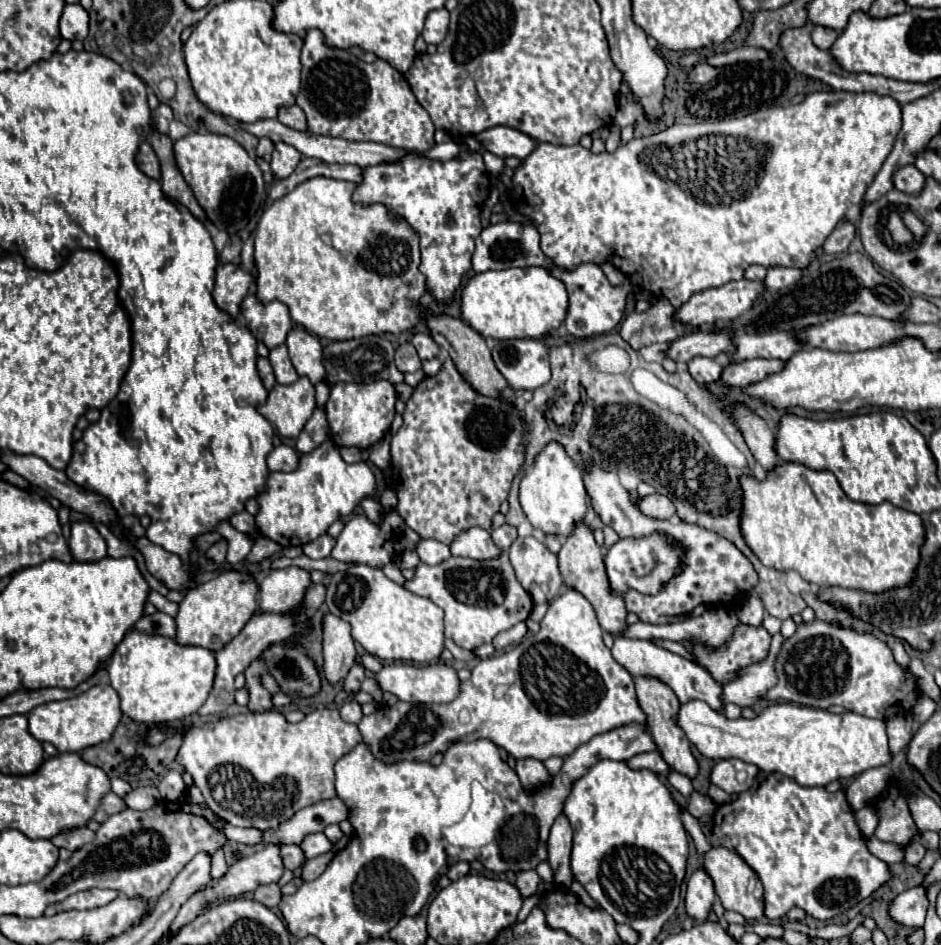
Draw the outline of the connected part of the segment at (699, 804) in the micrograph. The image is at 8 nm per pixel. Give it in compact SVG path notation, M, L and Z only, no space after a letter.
M693 792L687 804L687 810L691 816L703 816L703 814L713 814L717 806L713 802L709 802L709 796L703 796L699 792Z

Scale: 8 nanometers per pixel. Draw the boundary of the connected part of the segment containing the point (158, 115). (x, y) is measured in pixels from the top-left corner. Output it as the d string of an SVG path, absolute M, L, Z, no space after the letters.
M159 104L157 110L153 110L153 128L161 134L169 132L169 124L173 120L173 112L167 104Z

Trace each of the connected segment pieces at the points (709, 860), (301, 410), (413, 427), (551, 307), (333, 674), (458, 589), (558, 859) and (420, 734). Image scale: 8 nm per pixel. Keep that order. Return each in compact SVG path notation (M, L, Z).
M713 848L709 854L705 854L705 872L715 882L715 892L719 900L723 902L725 910L735 910L743 914L747 920L761 920L763 918L763 884L757 878L757 874L745 864L741 856L737 856L733 850L727 848Z
M305 376L289 386L277 384L269 392L267 402L259 404L257 410L277 428L281 436L297 438L315 410L313 384Z
M447 358L437 376L425 376L415 386L403 412L403 426L391 440L393 488L399 498L395 510L403 522L421 538L435 538L443 544L451 544L461 532L475 526L491 530L493 516L507 500L511 482L525 458L523 432L523 418L515 406L477 394Z
M509 268L489 270L475 274L461 292L461 310L465 322L481 336L495 340L509 338L543 338L551 330L559 328L569 310L569 298L565 284L555 278L547 268Z
M327 614L323 620L323 674L329 684L345 680L349 668L355 664L355 642L347 622Z
M501 552L501 558L493 558L489 562L449 558L437 566L419 564L415 568L415 576L405 580L403 588L417 596L429 598L439 608L443 608L445 637L467 650L475 650L481 644L493 642L499 632L527 620L533 608L533 600L517 582L513 568L509 566L507 552Z
M559 814L549 836L549 864L555 872L555 886L569 888L573 882L571 870L569 870L569 856L571 856L571 838L573 828L565 814Z
M565 590L549 606L545 618L541 620L541 630L523 638L511 652L481 660L471 670L471 678L461 682L459 696L453 702L427 706L397 702L391 708L377 708L371 716L361 718L359 732L363 742L367 742L373 748L373 754L377 754L383 762L429 760L435 752L445 752L451 742L471 742L477 738L493 740L515 758L547 760L551 756L565 758L593 736L627 724L647 726L647 714L641 710L635 696L633 676L615 662L611 650L603 644L601 626L587 598L577 594L577 590Z

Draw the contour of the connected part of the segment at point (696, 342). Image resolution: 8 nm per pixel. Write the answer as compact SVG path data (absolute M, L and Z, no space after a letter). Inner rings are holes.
M693 332L673 340L665 352L673 362L691 362L697 356L715 358L719 354L729 354L733 350L731 334L713 334L713 332Z

